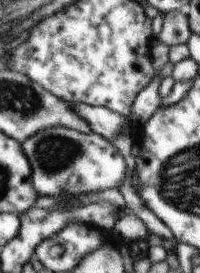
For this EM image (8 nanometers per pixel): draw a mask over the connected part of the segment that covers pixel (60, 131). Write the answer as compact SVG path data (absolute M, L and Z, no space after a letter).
M65 126L54 127L39 132L24 144L25 153L33 165L34 188L40 197L60 197L60 195L77 194L78 196L102 192L106 189L120 188L128 175L128 161L122 151L105 139L102 135L92 131L89 135L82 131Z

